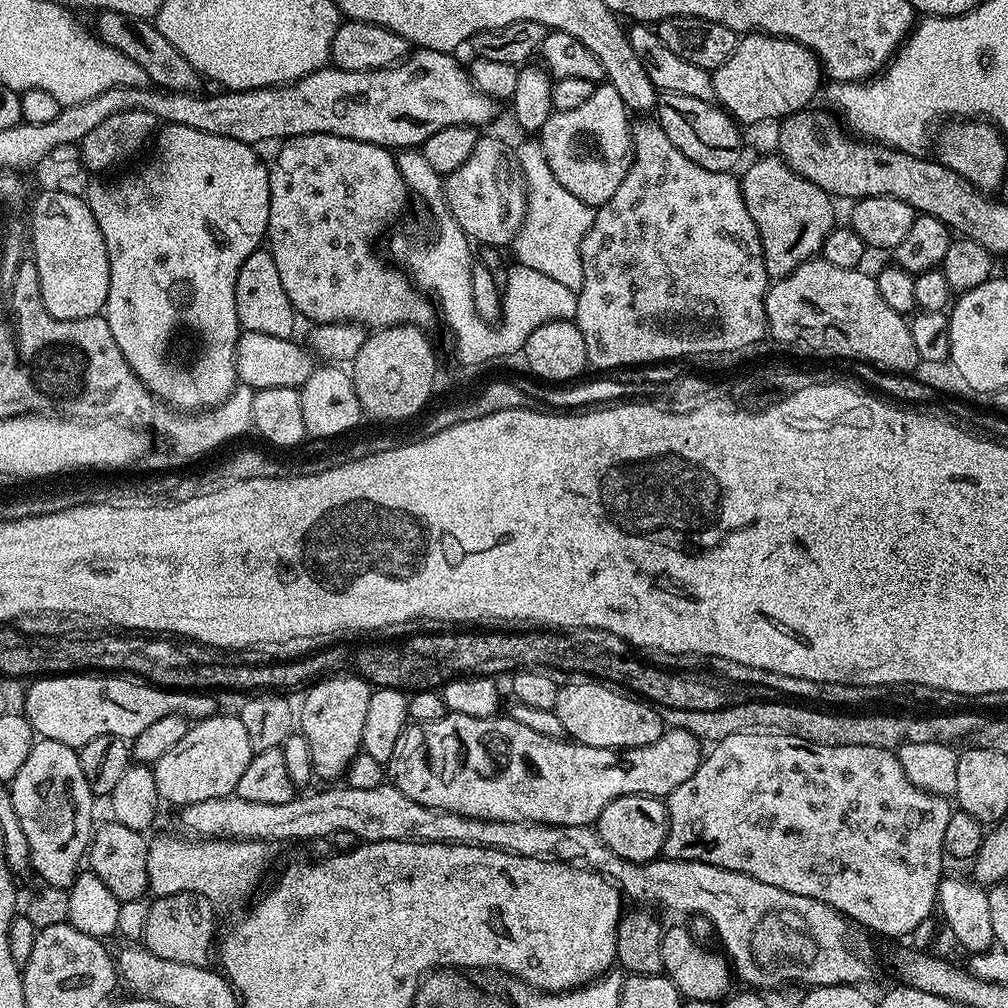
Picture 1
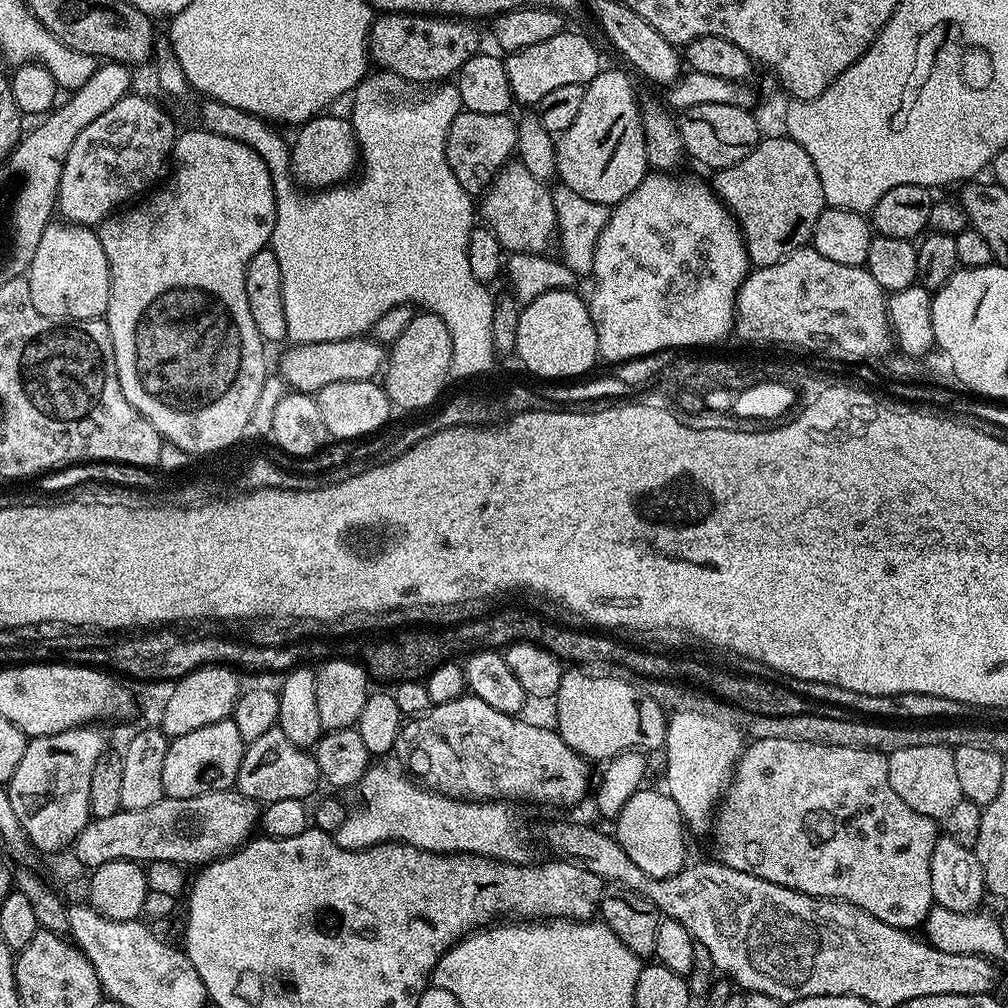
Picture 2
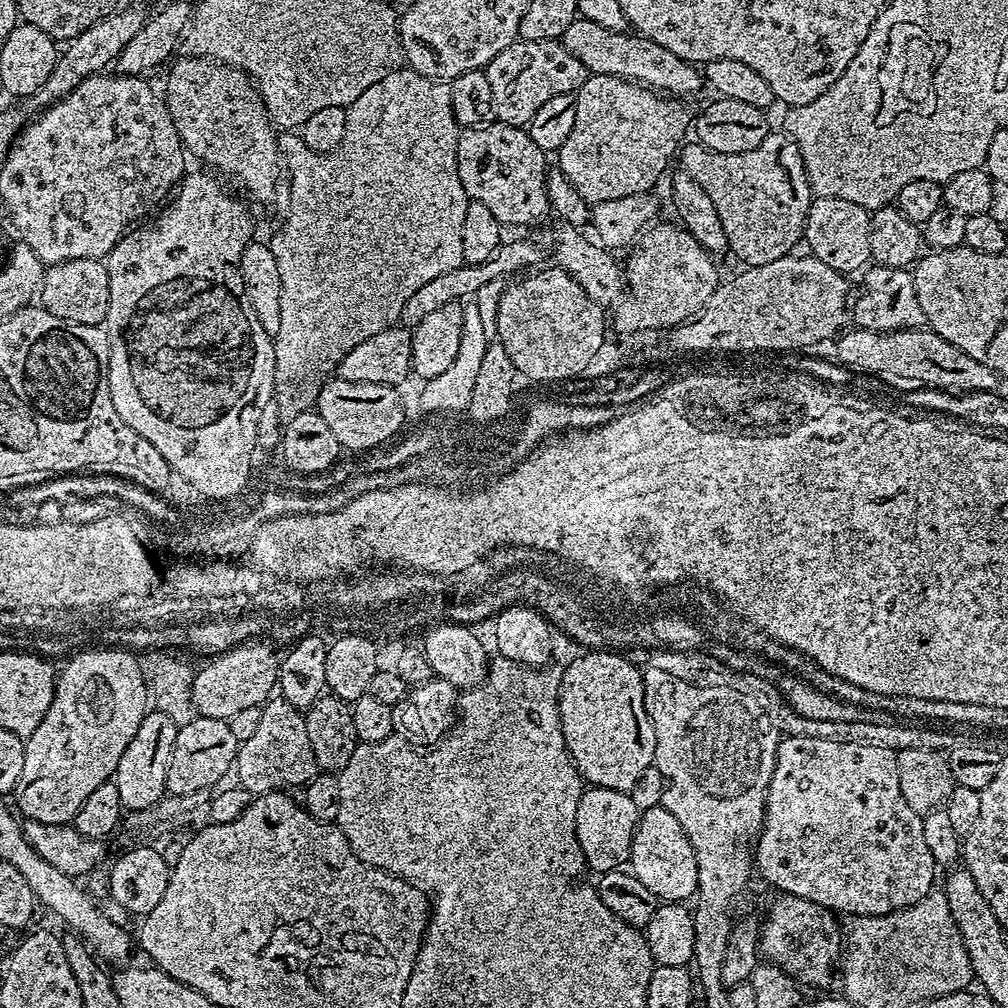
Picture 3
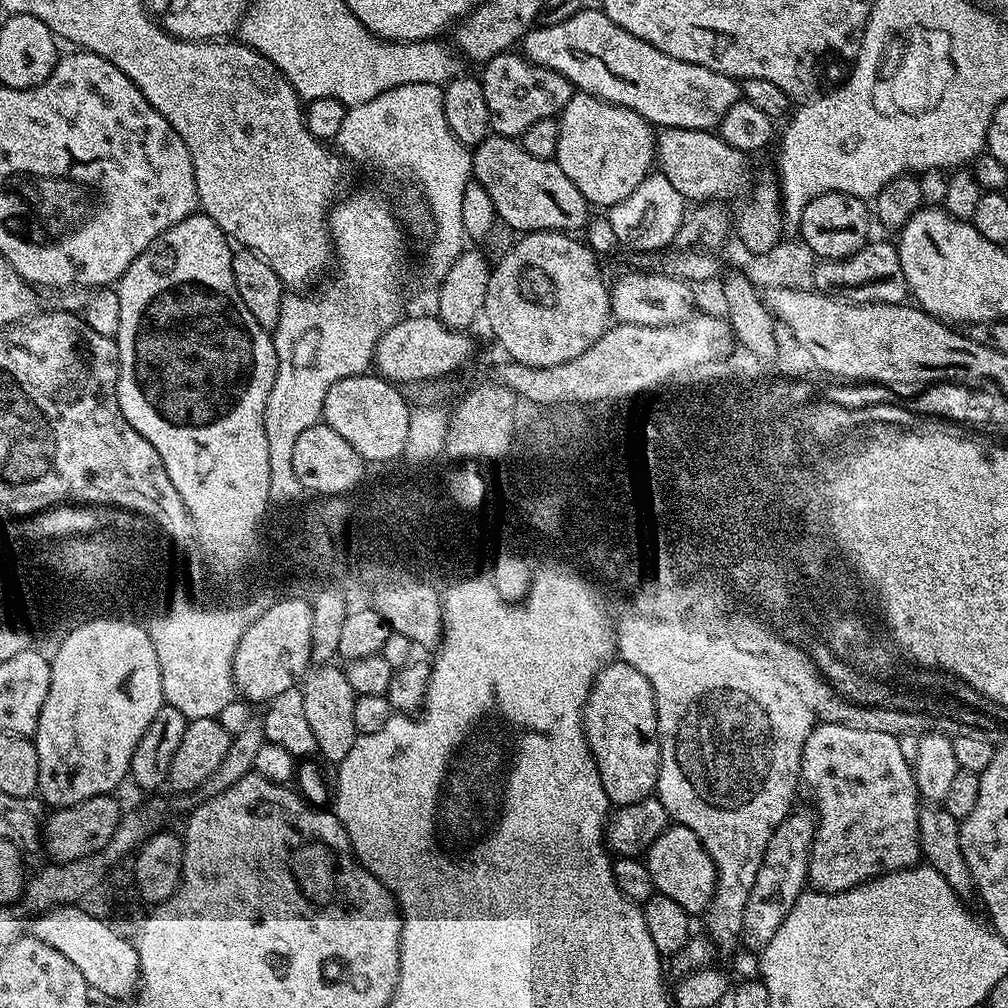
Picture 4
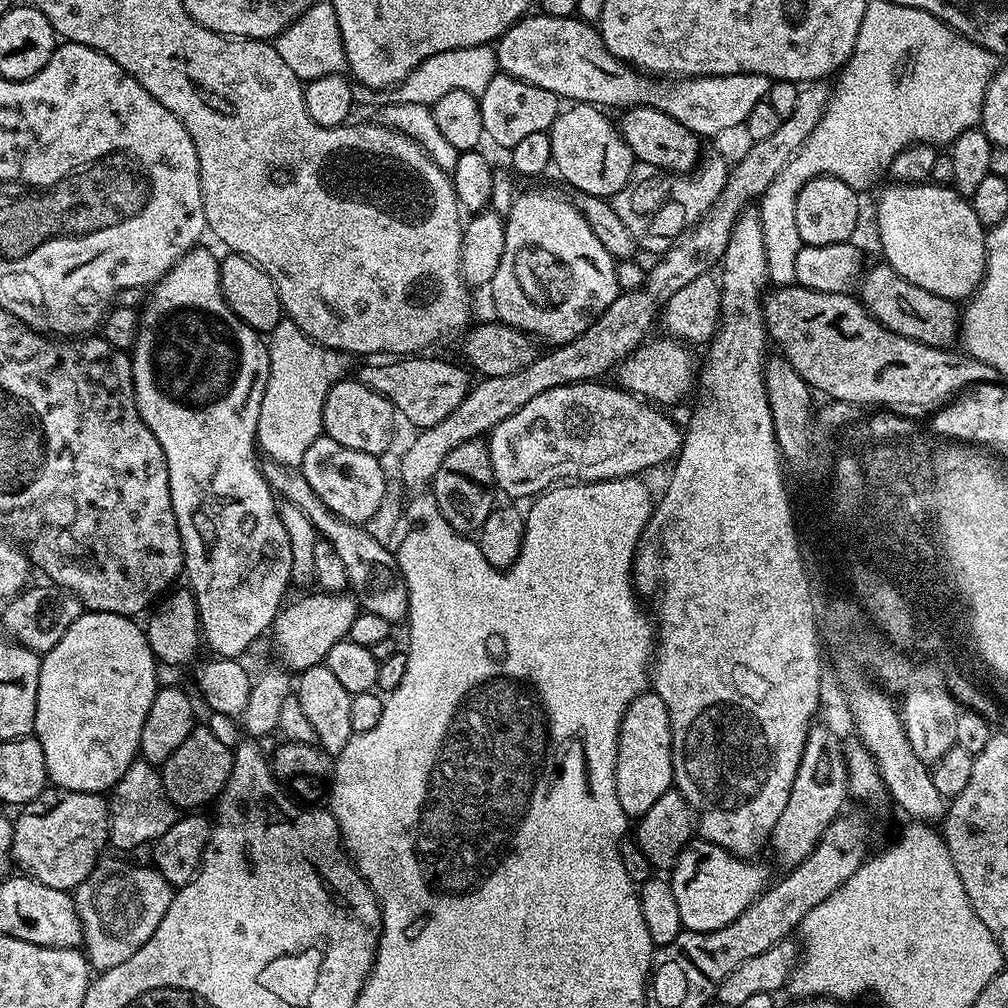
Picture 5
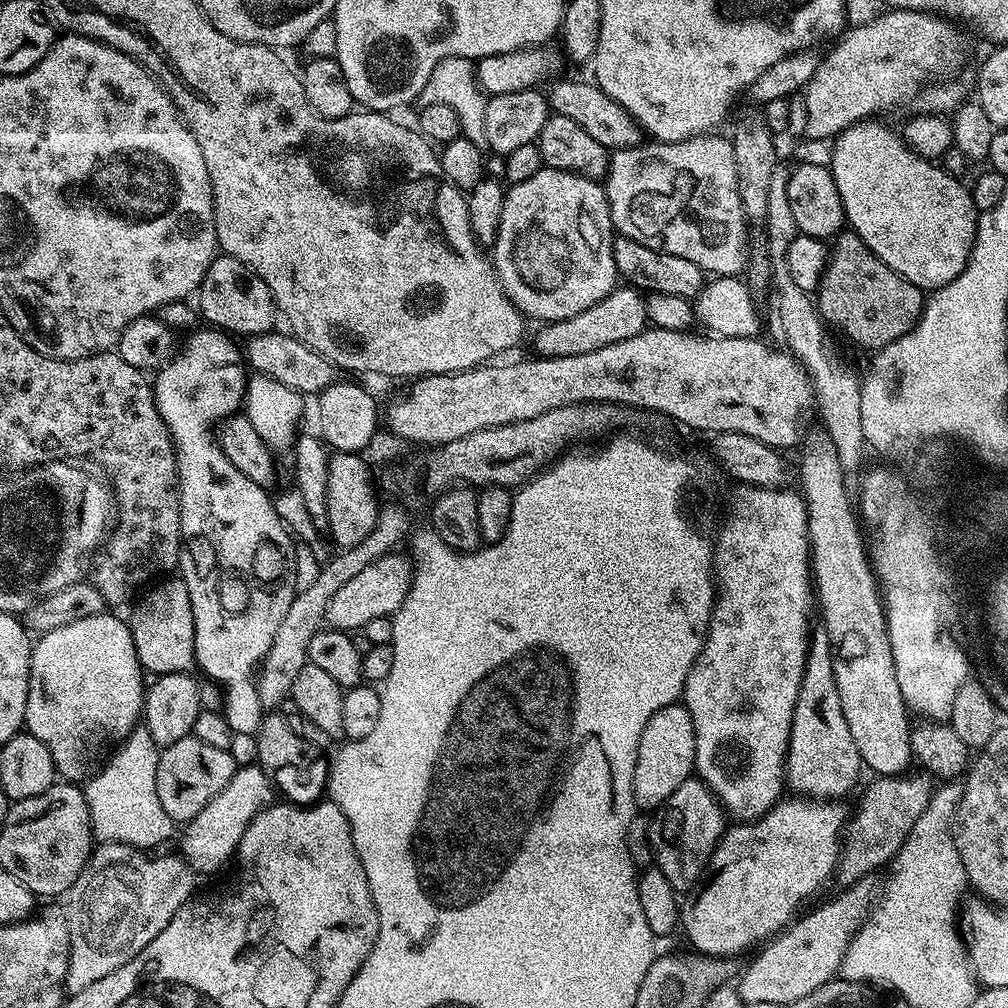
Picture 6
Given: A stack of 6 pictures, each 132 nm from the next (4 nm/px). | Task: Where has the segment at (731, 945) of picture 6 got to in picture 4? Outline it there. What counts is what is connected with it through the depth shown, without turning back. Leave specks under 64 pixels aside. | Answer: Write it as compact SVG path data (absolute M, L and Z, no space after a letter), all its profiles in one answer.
M675 822L669 823L649 846L646 863L659 895L674 898L674 902L690 914L700 914L707 909L716 889L716 867L702 842L698 842L694 830L686 830L686 826Z

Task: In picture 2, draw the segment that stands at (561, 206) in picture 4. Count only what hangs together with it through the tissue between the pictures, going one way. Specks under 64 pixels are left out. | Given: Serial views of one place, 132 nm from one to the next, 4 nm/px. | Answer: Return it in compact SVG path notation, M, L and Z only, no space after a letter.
M461 110L454 118L454 122L450 122L450 130L446 138L446 158L450 162L450 170L454 170L454 178L462 182L462 190L466 190L473 198L487 192L505 164L517 155L516 129L518 124L510 117L511 115L508 114L474 114Z

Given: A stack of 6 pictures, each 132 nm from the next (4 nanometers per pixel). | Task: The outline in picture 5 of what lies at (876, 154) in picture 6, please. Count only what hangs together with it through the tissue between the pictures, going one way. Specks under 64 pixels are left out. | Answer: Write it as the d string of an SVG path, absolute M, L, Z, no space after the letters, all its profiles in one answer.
M892 182L889 185L881 190L876 200L876 232L880 235L883 259L902 274L906 282L914 282L914 286L922 286L922 290L930 290L930 294L938 294L947 300L967 301L982 282L988 253L985 226L978 222L978 214L974 214L971 203L947 184Z

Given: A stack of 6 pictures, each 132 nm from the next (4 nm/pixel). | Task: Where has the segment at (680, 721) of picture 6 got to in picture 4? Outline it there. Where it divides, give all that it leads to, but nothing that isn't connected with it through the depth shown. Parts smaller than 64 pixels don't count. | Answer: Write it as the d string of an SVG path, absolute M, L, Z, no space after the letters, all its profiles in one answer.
M609 662L600 670L584 704L584 737L602 778L609 805L642 802L653 795L660 769L660 739L650 682L623 662Z

